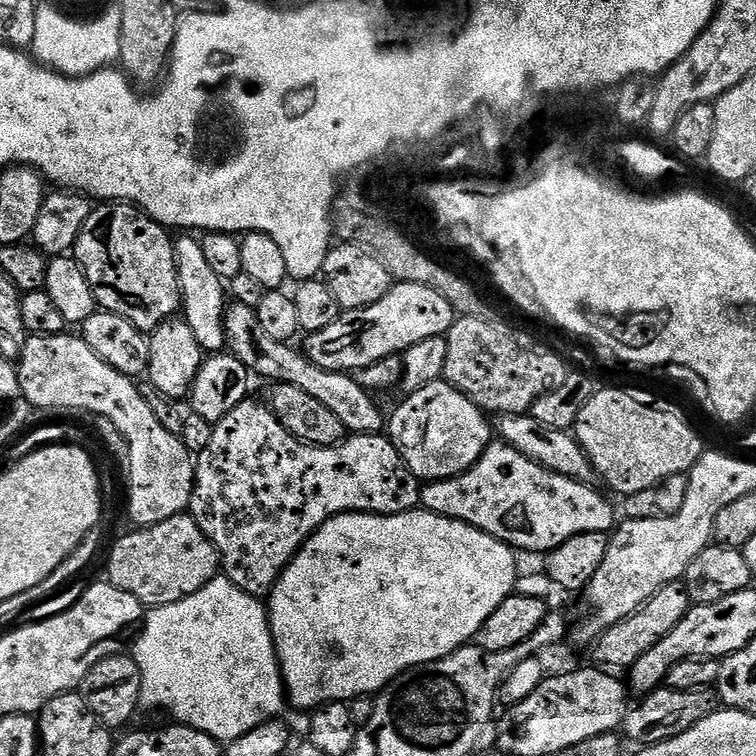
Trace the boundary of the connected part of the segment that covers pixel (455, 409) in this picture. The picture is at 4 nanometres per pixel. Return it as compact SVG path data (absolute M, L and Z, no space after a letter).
M444 379L430 382L430 386L422 386L422 390L409 392L405 400L396 408L396 413L390 416L386 424L387 435L392 435L395 455L404 459L404 465L416 475L421 482L434 480L453 480L455 476L468 472L478 458L494 440L494 428L488 425L489 417L466 394L462 394Z

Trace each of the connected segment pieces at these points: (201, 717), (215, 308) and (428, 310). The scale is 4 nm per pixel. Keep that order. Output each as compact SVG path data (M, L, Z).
M218 574L202 590L182 598L178 602L170 602L170 606L158 606L148 608L144 613L142 623L139 625L138 633L140 637L136 640L136 649L130 652L140 671L140 702L146 709L161 708L164 712L169 712L175 723L184 724L188 728L193 728L199 732L205 732L210 738L221 742L237 740L242 738L242 734L250 734L254 726L262 726L268 720L275 720L281 714L284 704L286 708L286 693L284 690L284 678L280 675L280 659L276 657L276 647L272 641L272 627L268 624L268 610L265 601L259 596L246 594L234 582L230 582L224 575Z
M177 235L174 243L176 246L176 265L180 275L182 319L193 330L194 338L197 339L198 346L201 347L204 354L223 353L226 348L224 343L225 281L220 280L218 274L214 274L214 270L210 270L210 265L206 262L206 254L202 254L200 240L195 235Z
M396 282L389 292L378 298L378 302L353 312L341 311L340 317L330 322L326 330L311 333L307 337L306 355L326 370L349 373L355 368L377 364L387 356L399 356L410 346L426 342L426 338L444 336L457 315L438 290Z

